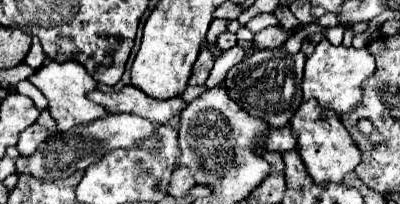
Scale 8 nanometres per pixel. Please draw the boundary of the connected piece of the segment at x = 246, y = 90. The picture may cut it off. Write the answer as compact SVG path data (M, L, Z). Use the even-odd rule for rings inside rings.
M261 50L255 52L251 58L243 58L239 64L235 64L227 76L225 76L225 88L229 96L249 114L263 118L273 128L283 128L293 118L293 112L303 102L301 94L301 78L303 78L303 66L305 56L299 54L287 54L283 50Z

